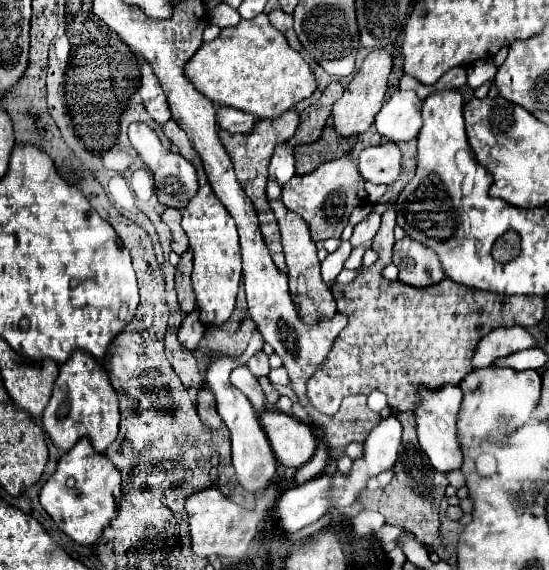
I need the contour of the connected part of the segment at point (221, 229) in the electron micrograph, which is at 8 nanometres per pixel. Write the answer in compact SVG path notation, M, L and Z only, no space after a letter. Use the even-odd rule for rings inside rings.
M169 120L163 128L165 136L179 148L179 154L185 156L197 170L199 178L199 192L191 198L183 212L183 230L189 236L189 246L193 250L193 274L191 274L191 284L195 290L197 298L197 308L201 314L201 324L205 326L221 326L229 320L229 316L235 310L235 298L237 290L241 284L241 252L239 252L239 238L237 238L237 228L229 212L225 212L225 206L221 200L213 194L209 180L205 176L205 170L201 166L199 154L193 150L187 134L173 122Z

